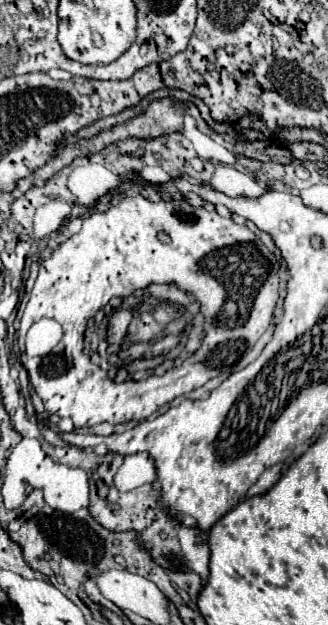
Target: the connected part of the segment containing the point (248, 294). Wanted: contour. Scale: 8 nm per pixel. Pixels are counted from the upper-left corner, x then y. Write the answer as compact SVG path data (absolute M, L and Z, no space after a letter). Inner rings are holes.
M134 194L118 200L114 206L110 206L104 212L94 212L82 220L82 230L74 236L70 236L66 242L62 242L50 258L46 258L40 264L38 278L34 282L34 288L30 292L30 300L24 308L22 324L18 330L18 336L26 336L28 328L42 320L42 318L54 318L62 324L64 336L60 344L42 358L28 358L22 356L22 366L28 370L30 384L34 386L36 394L44 402L44 408L50 416L56 418L72 418L74 428L92 428L102 422L110 424L124 424L124 422L140 422L148 416L152 416L156 410L160 410L164 404L172 402L178 396L188 394L194 388L200 388L220 372L232 368L238 364L244 350L252 348L256 340L266 332L268 324L272 322L276 302L280 298L280 278L278 274L272 276L272 270L276 266L278 258L274 252L270 252L256 234L246 224L236 224L232 218L222 218L216 210L206 210L204 206L194 208L188 204L186 198L170 200L170 202L150 202L148 198ZM160 230L166 230L172 238L170 244L158 242L156 234ZM152 282L156 284L170 284L176 282L180 290L190 292L196 296L196 300L202 306L202 314L206 316L206 338L202 346L192 354L180 368L168 370L164 376L148 376L142 382L122 382L116 384L112 378L106 376L106 372L100 366L94 366L86 354L82 354L84 344L84 332L88 320L104 308L110 298L126 298L134 294L136 290L148 288Z

